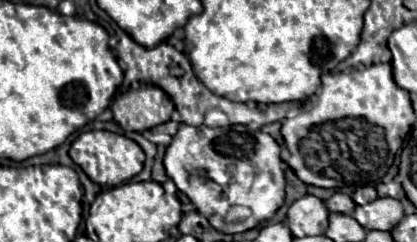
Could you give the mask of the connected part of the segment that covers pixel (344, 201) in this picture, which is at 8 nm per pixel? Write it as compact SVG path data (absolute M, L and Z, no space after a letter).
M336 192L332 198L328 198L328 200L326 200L326 208L328 208L330 212L342 212L342 214L352 216L352 214L354 214L354 208L356 208L356 204L354 204L354 200L352 200L348 194Z

